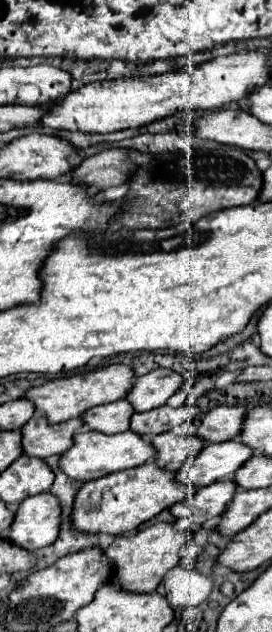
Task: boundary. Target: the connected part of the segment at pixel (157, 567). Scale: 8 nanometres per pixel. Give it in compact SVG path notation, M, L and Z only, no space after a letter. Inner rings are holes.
M156 522L132 538L116 536L114 542L104 550L104 554L114 562L114 582L118 582L124 590L154 592L162 584L166 572L182 564L182 550L186 548L194 548L196 558L204 552L204 548L194 544L188 530L178 530L168 522Z

